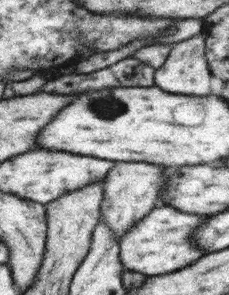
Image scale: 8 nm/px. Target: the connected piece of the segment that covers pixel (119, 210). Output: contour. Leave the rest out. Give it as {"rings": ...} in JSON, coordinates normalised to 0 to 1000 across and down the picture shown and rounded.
{"rings":[[[524,549],[476,576],[445,614],[454,668],[437,692],[437,736],[511,820],[524,824],[533,797],[690,695],[690,658],[707,637],[703,597],[738,580],[725,563],[642,549]]]}

